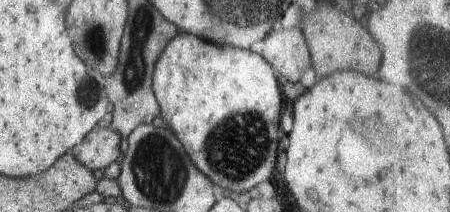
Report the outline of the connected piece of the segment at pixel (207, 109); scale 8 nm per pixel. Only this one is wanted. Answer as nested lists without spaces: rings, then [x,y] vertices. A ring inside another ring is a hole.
[[[178,32],[171,41],[167,42],[165,49],[159,54],[155,62],[152,73],[152,91],[159,105],[160,117],[164,127],[169,128],[179,143],[183,146],[187,157],[192,161],[193,165],[207,176],[212,183],[219,185],[222,189],[231,189],[237,194],[251,189],[260,181],[270,178],[271,171],[275,167],[275,155],[277,155],[277,137],[279,137],[279,116],[282,110],[282,93],[280,85],[273,75],[272,67],[261,57],[248,49],[234,48],[229,45],[211,43],[205,39],[201,39],[189,33]]]

